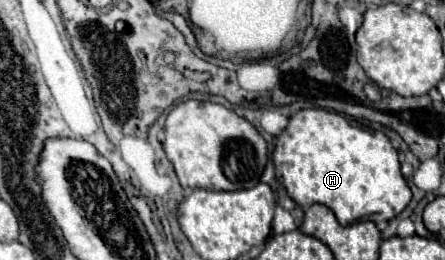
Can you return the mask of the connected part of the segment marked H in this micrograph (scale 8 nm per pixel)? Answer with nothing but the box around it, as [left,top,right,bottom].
[272,108,412,224]

